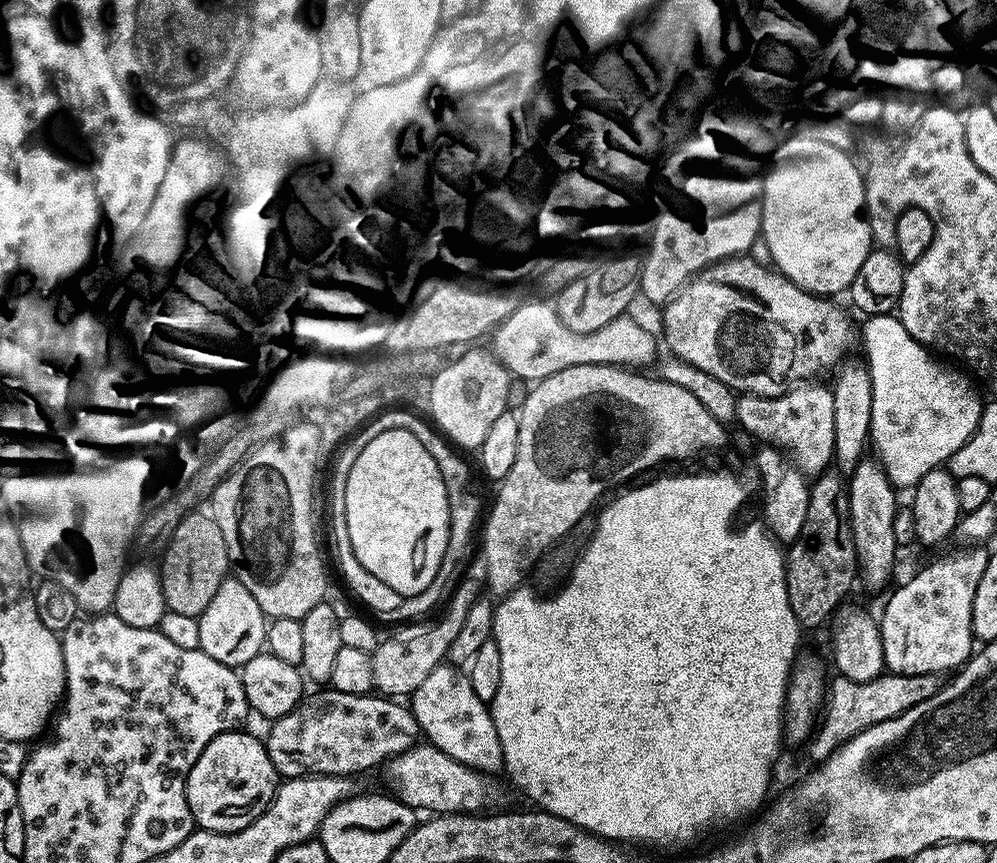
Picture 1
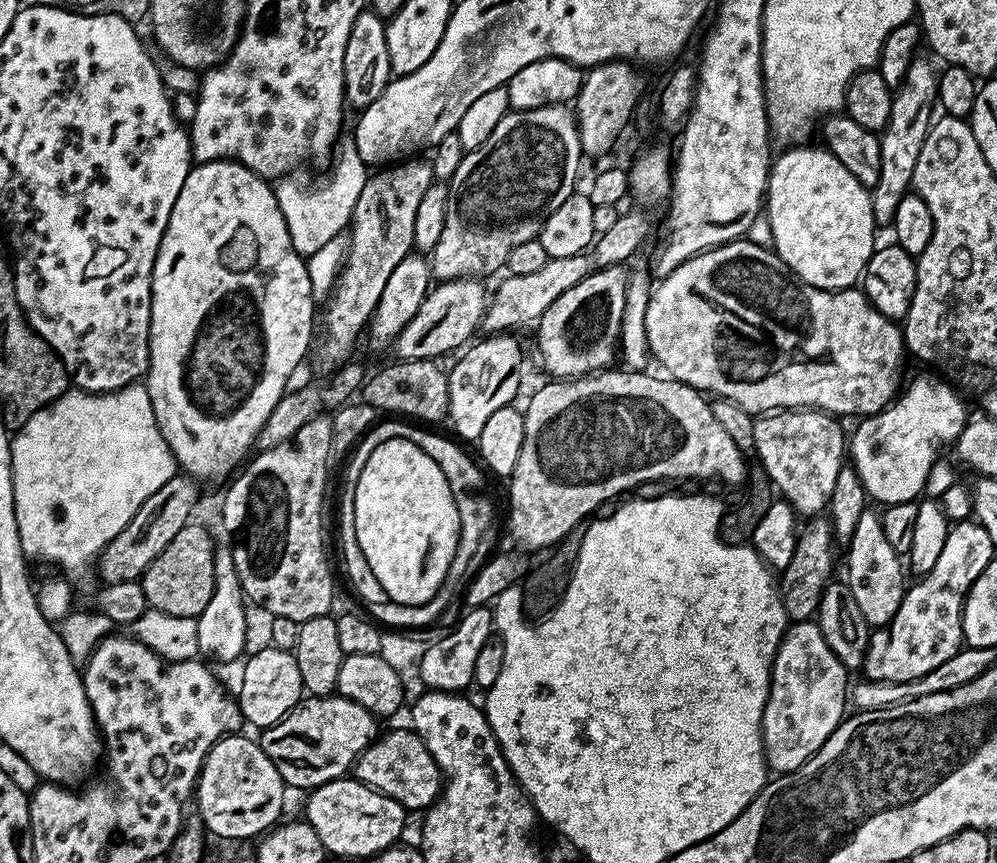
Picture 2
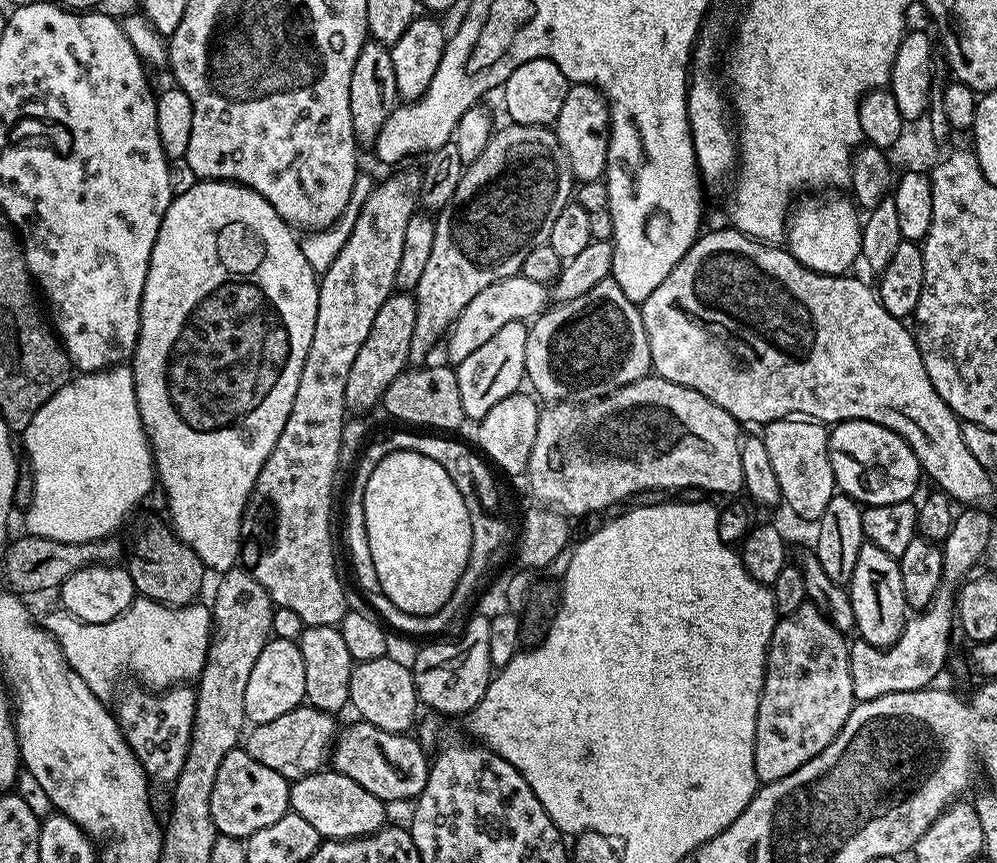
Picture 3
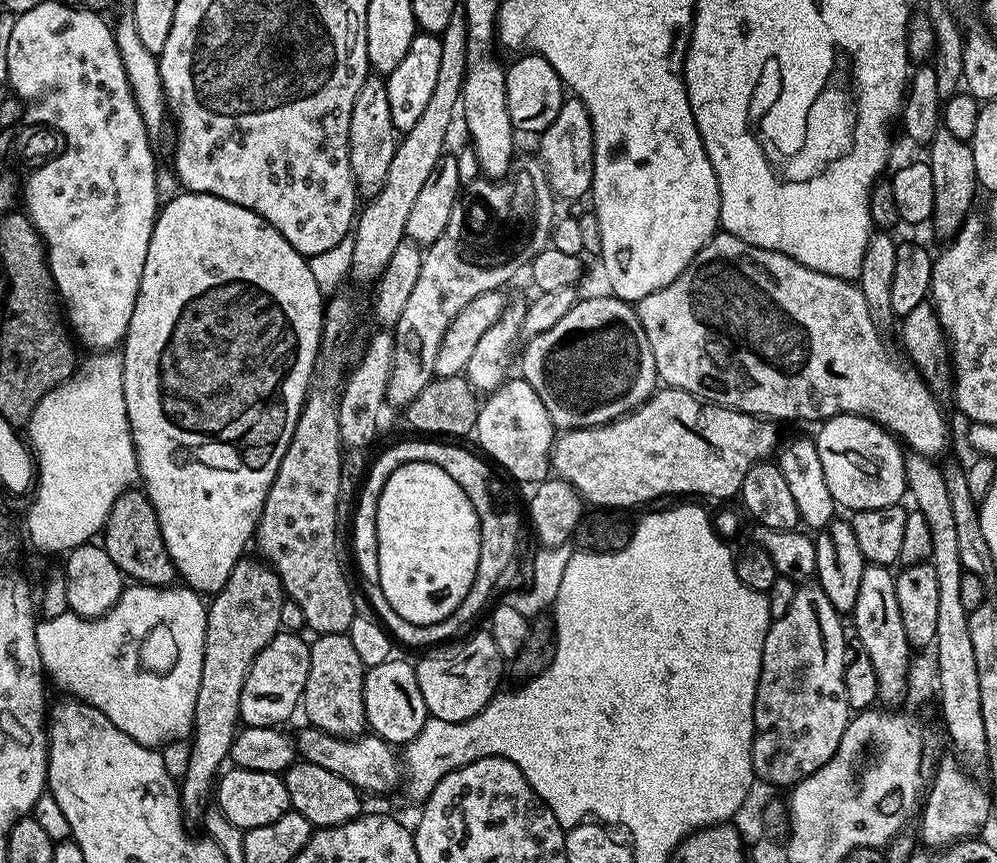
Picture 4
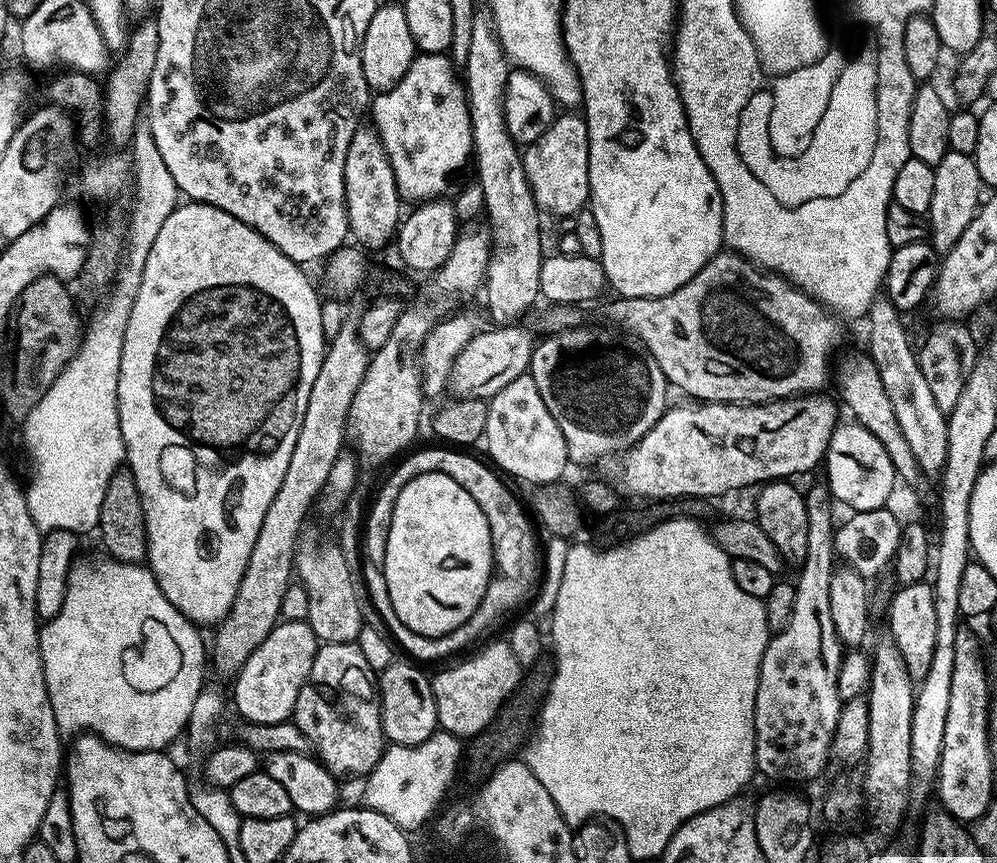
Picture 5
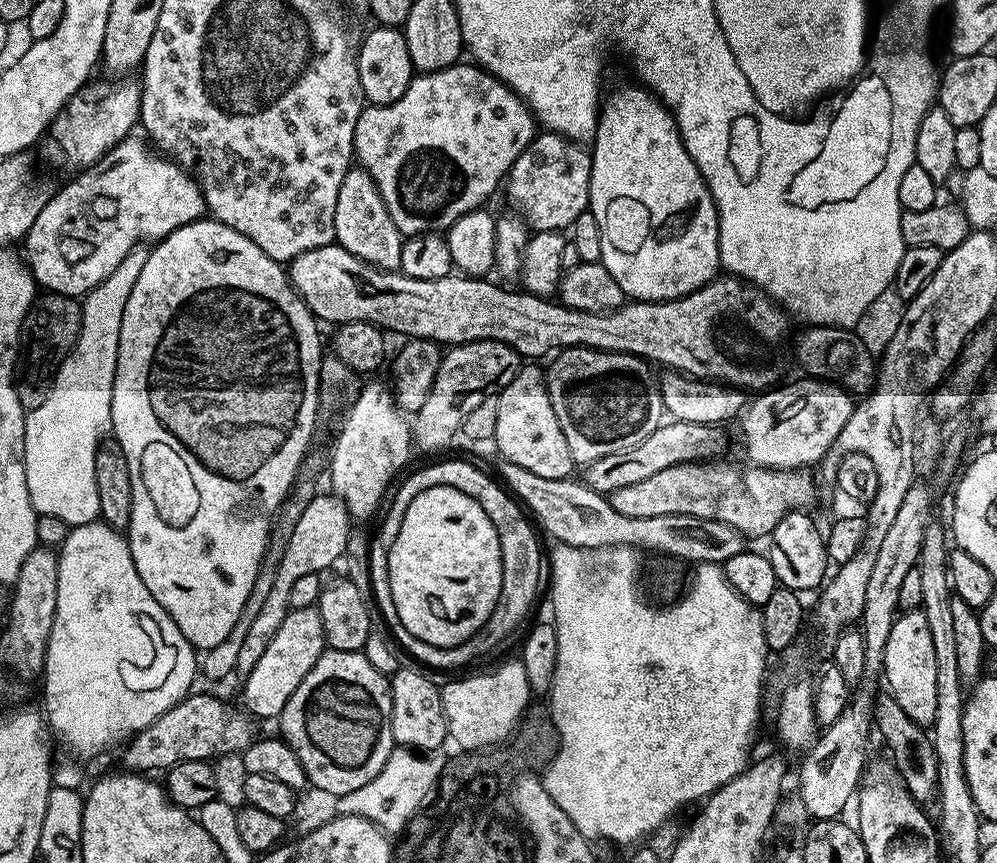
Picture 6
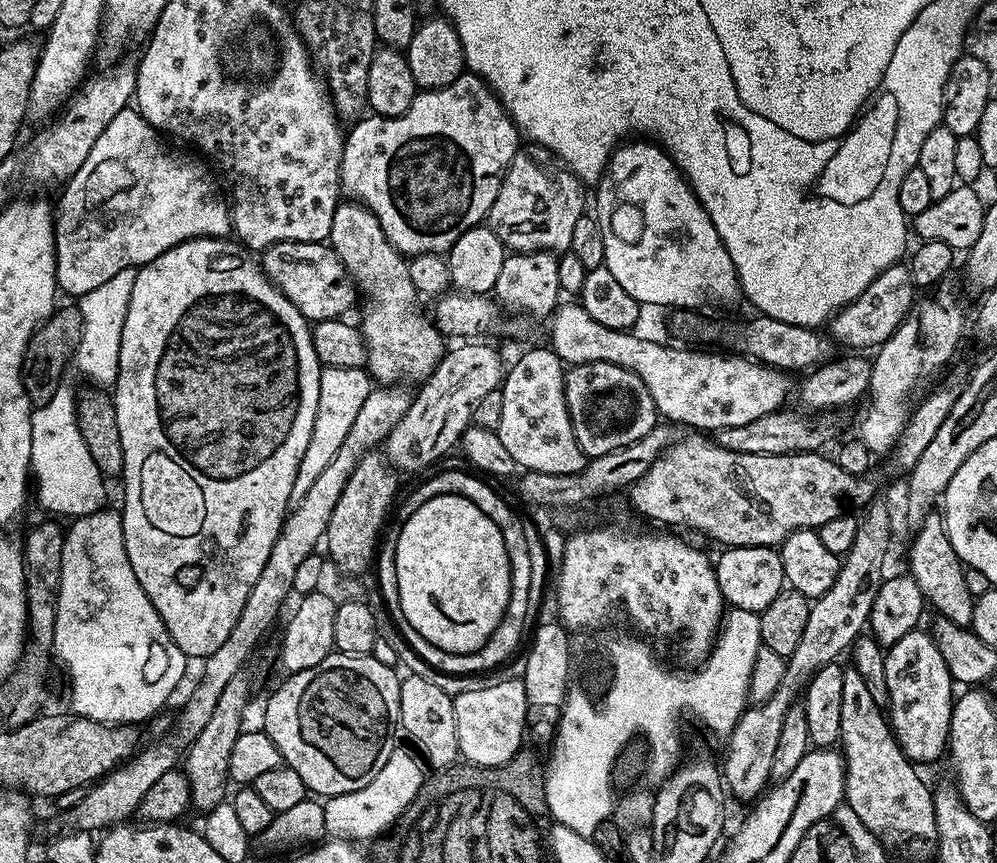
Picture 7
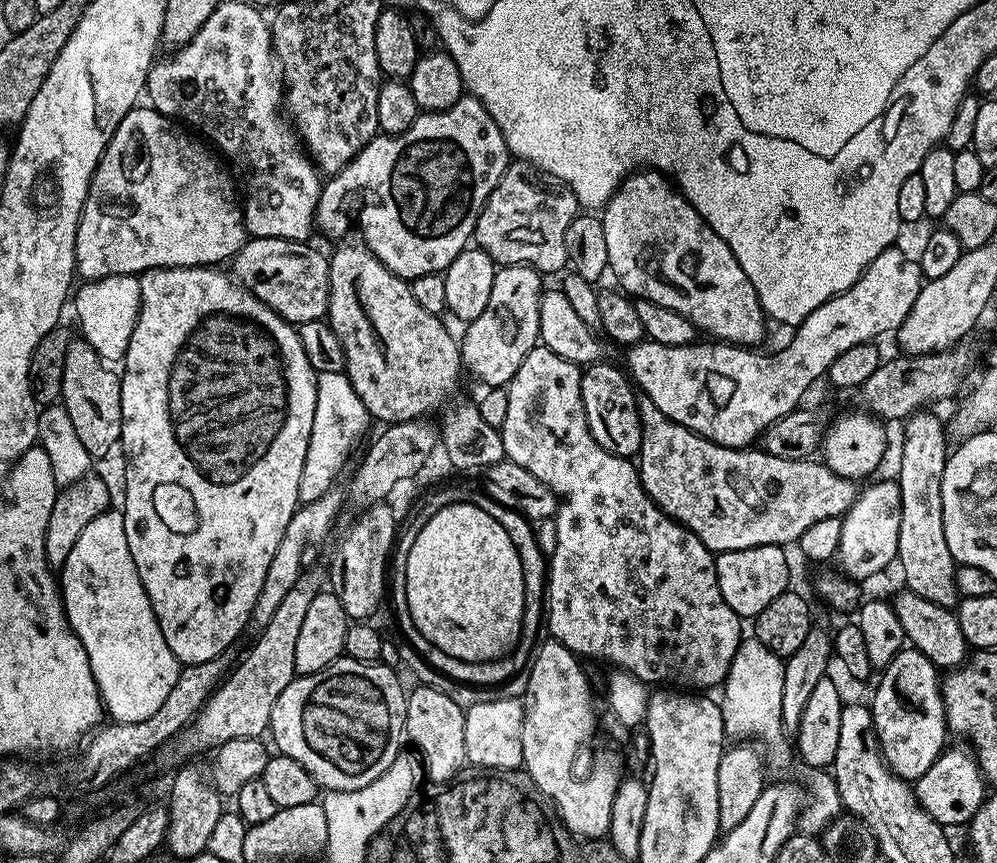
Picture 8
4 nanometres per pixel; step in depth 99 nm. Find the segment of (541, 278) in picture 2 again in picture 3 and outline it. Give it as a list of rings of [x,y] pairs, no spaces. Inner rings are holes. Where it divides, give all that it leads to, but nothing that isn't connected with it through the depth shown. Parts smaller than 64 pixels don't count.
[[[517,274],[510,278],[502,278],[498,282],[490,282],[490,286],[486,286],[486,290],[474,294],[474,298],[470,298],[470,302],[466,302],[462,314],[458,314],[458,318],[448,328],[446,332],[446,342],[448,338],[447,363],[455,366],[466,362],[466,358],[470,358],[470,354],[474,354],[474,350],[478,350],[478,346],[490,342],[490,338],[494,338],[494,334],[498,334],[498,330],[502,330],[502,326],[506,326],[506,322],[531,321],[545,311],[549,304],[549,289],[538,282],[530,282],[530,278],[525,276]]]

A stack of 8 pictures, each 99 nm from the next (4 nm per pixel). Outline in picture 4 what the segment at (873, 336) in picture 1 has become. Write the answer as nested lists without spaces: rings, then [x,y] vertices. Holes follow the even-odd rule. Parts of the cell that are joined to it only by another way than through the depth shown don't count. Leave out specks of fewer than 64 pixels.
[[[856,413],[846,415],[834,415],[819,425],[819,432],[814,436],[818,456],[824,471],[826,485],[837,505],[848,512],[862,509],[881,509],[882,506],[890,506],[899,503],[902,496],[907,493],[905,482],[905,451],[901,443],[885,431],[880,424],[866,419]]]

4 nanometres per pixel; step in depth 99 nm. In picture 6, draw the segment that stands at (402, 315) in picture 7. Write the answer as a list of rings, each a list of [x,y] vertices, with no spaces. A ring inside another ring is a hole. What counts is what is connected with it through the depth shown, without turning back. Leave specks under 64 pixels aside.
[[[353,166],[348,169],[346,178],[342,178],[342,187],[338,189],[338,206],[334,206],[335,243],[342,245],[358,259],[373,264],[381,270],[399,269],[402,262],[402,246],[405,237],[401,236],[382,194],[376,189],[374,178],[366,169]]]

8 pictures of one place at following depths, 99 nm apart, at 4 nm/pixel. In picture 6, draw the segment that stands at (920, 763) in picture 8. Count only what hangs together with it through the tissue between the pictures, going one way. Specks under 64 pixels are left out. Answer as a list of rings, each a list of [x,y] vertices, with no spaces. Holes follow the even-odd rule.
[[[904,610],[899,613],[890,630],[890,638],[886,638],[884,651],[884,670],[882,680],[887,691],[906,710],[906,714],[915,724],[931,726],[936,721],[938,710],[938,666],[934,662],[934,641],[930,638],[930,625],[926,622],[926,614],[922,610]]]

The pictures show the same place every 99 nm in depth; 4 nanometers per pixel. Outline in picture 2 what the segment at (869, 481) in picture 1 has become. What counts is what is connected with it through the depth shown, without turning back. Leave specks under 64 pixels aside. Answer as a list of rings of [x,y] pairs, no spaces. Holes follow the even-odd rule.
[[[865,510],[858,518],[858,526],[854,526],[854,538],[846,546],[848,552],[846,583],[850,594],[854,594],[854,602],[858,602],[858,610],[862,610],[862,618],[866,618],[866,622],[873,629],[883,628],[892,621],[894,614],[898,614],[898,606],[902,606],[902,598],[906,591],[905,565],[902,563],[901,553],[896,552],[894,546],[890,546],[886,530],[882,530],[880,517],[879,511]]]

